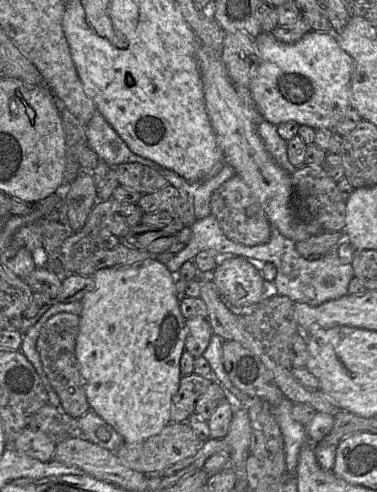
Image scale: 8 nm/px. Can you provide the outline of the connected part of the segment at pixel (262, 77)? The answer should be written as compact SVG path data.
M309 31L293 44L279 42L272 32L262 32L254 39L255 55L252 66L250 90L254 101L265 120L279 125L296 122L314 129L333 129L345 113L352 109L351 77L354 60L338 44L332 33Z

